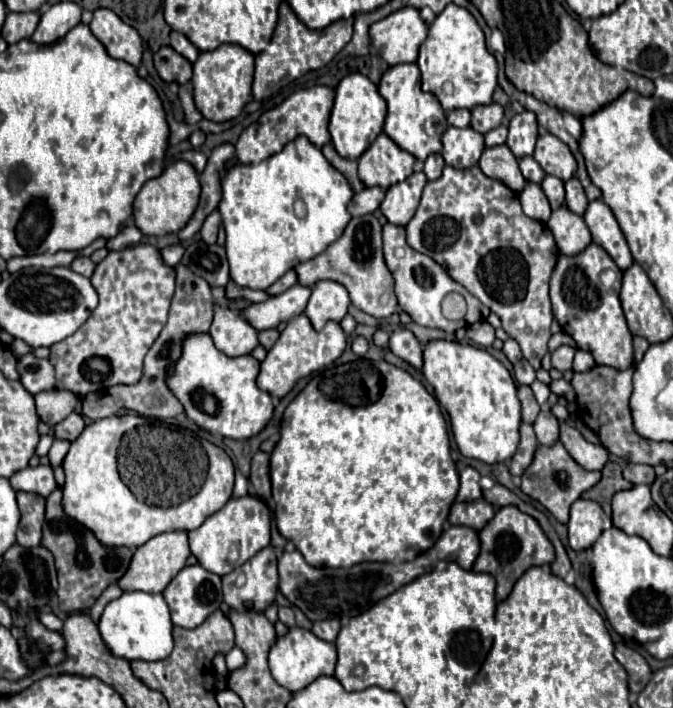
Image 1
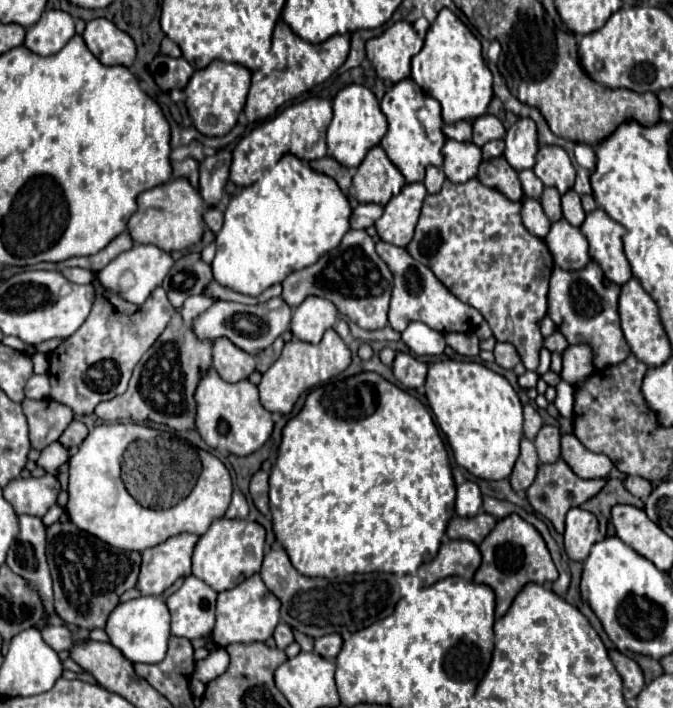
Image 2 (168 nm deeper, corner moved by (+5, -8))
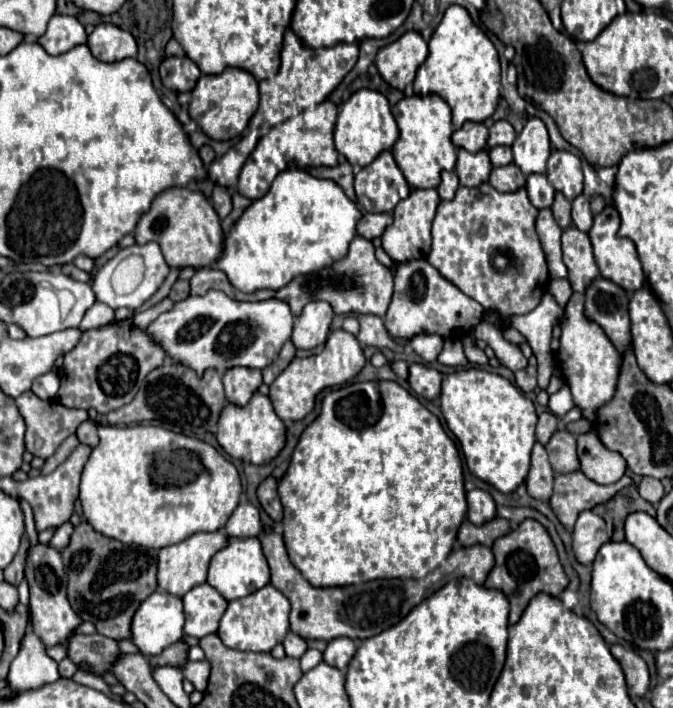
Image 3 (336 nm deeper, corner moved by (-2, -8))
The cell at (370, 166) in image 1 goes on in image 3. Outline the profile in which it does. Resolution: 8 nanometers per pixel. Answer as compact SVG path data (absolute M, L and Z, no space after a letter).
M382 152L354 178L356 200L368 212L392 212L394 206L402 200L404 186L410 192L410 186L396 166L392 152Z

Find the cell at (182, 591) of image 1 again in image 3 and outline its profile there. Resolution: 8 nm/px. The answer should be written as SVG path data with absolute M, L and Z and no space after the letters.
M198 584L182 596L186 624L184 632L194 638L202 638L218 630L218 620L224 614L228 602L210 584Z

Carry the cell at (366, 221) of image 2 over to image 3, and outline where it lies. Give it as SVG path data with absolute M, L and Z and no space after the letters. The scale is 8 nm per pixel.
M380 212L380 214L364 214L358 222L358 234L372 240L376 236L382 236L384 228L392 222L392 214L390 212Z

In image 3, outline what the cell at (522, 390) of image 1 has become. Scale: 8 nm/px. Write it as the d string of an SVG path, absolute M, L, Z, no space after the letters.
M542 412L538 416L538 424L536 424L536 440L540 444L546 444L550 440L550 436L556 432L558 428L558 418L552 412Z

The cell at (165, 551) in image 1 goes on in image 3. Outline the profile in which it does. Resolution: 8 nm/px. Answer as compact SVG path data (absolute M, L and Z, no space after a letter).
M216 530L216 532L196 532L178 544L160 548L158 552L158 588L170 594L176 594L176 596L184 596L190 588L206 582L206 570L208 570L210 558L226 544L228 544L226 534L222 530Z

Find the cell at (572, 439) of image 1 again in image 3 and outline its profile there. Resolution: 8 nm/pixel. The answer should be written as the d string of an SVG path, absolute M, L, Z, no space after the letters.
M594 430L578 436L578 460L580 460L580 470L598 484L612 484L620 480L626 470L624 458L608 450L596 438Z

